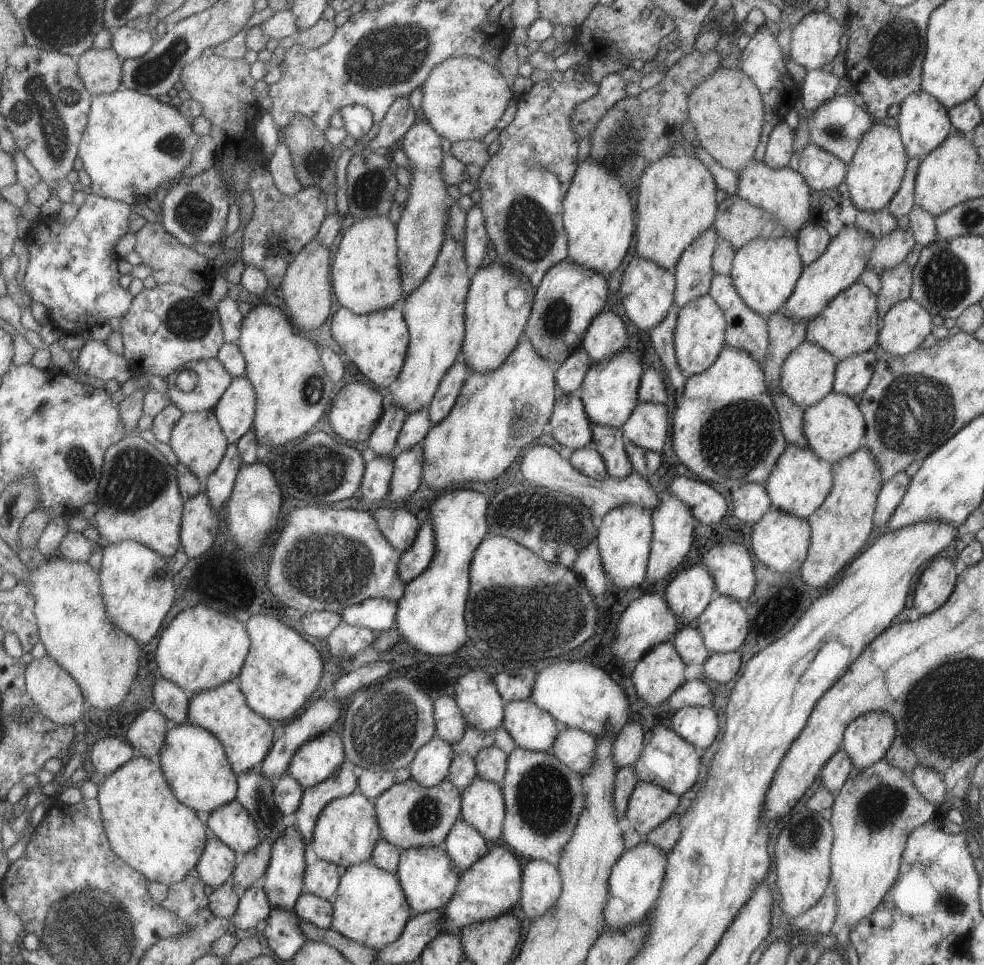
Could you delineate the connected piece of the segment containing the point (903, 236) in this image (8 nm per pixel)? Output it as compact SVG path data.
M895 227L891 232L883 235L873 247L869 255L866 268L873 270L880 276L885 269L894 267L907 256L915 244L912 230L908 227Z

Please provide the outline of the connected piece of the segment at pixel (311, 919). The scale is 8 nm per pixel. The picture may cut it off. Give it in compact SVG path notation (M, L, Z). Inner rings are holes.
M303 891L294 902L294 911L301 921L329 929L332 923L332 903L309 891Z

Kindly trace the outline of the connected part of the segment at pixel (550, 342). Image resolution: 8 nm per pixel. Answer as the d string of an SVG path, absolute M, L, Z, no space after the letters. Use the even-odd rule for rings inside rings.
M565 257L544 272L534 289L532 307L523 337L554 368L581 344L585 329L598 312L607 307L606 277Z

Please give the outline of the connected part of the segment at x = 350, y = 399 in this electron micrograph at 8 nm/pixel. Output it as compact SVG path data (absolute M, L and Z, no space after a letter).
M362 382L345 384L333 398L327 414L335 434L347 442L367 440L375 428L385 401L377 390Z

